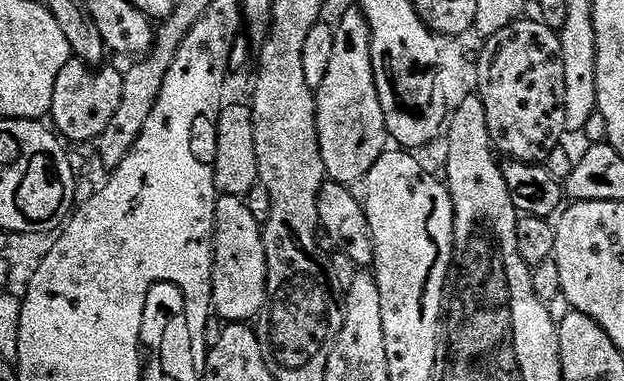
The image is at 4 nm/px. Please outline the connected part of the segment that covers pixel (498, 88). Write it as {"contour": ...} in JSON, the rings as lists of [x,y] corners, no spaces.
{"contour":[[[538,18],[514,20],[505,30],[486,37],[479,49],[477,95],[485,106],[491,143],[496,153],[526,164],[543,164],[554,148],[564,143],[565,122],[565,66],[562,65],[560,33]]]}

